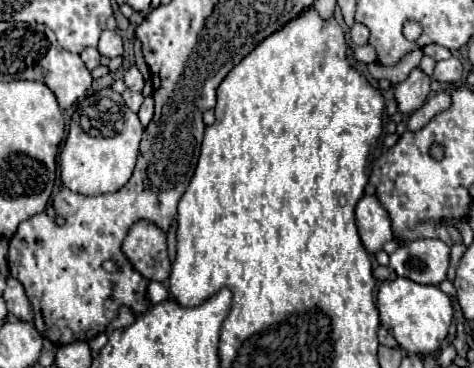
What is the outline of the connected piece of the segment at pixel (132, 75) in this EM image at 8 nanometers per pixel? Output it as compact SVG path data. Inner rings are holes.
M132 66L132 68L128 68L128 70L124 72L124 84L126 84L130 90L134 90L134 92L142 92L142 88L144 88L144 78L142 78L142 74L140 74L140 70L138 70L136 66Z

